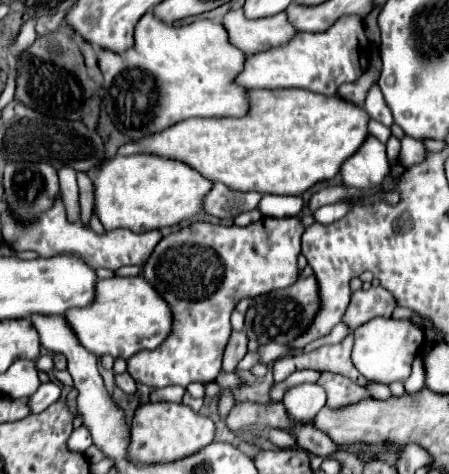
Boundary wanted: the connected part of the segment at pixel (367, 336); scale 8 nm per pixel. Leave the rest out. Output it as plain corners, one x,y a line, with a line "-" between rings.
374,318
360,328
354,330
354,348
352,348
352,362
358,368
358,372
368,382
404,382
410,376
414,358
424,348
424,332
414,326
408,320
396,320
396,318

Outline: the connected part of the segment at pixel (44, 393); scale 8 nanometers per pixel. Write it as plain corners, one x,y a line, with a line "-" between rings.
54,382
40,384
40,388
32,394
32,398
28,398
30,412
34,412
34,414
42,412
42,410
46,410
50,404
54,404
58,398
60,398
60,386
58,386
58,384
54,384

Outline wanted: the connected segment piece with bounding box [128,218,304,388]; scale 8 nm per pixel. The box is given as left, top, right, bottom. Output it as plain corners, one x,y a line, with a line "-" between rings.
262,218
250,226
222,226
210,222
192,222
168,236
164,236
152,256
144,262
140,276
148,280
154,290
168,302
172,310
172,330
168,338
156,350
142,350
128,360
128,374
138,382
150,388
164,388
170,384
188,386
190,382
212,382
216,380
222,354
232,334
230,314
242,298
256,298
272,290
288,288
298,280
296,258
300,252
298,238
302,236
304,226
298,218

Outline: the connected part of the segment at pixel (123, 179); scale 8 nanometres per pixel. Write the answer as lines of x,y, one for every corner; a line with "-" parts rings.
136,154
136,156
114,156
100,164
98,172
92,178
94,184
94,214
102,222
106,230
116,230
116,228
128,228
132,232
148,232
156,228
166,228
166,226
176,226
184,218
192,218
194,214
202,212
202,200
204,192
212,188
210,180
202,180
202,176
186,168
186,164
178,160
168,160
160,156
148,156
148,154

